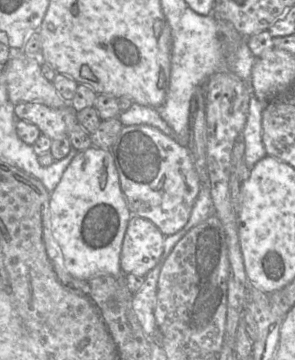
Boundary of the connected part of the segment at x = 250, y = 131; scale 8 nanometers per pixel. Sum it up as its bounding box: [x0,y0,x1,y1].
[242,93,267,169]

